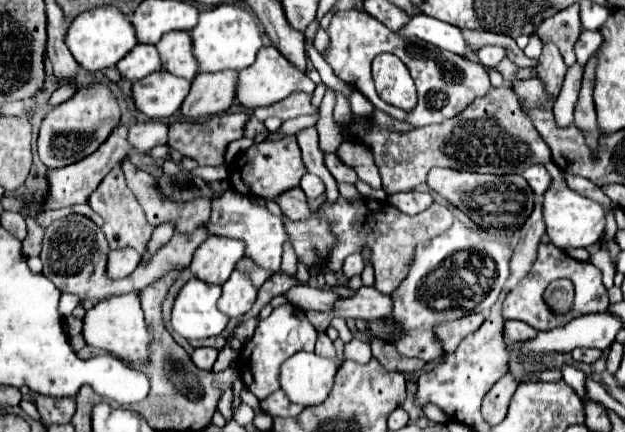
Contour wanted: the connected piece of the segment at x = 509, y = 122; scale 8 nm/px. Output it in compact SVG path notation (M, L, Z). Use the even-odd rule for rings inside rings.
M509 84L491 88L483 98L477 98L469 108L443 124L417 128L407 134L393 134L377 128L369 118L365 118L351 124L351 130L353 140L365 142L373 148L383 178L383 190L387 194L409 192L421 186L433 166L485 174L523 174L531 164L547 164L551 160L549 146L521 110L517 94Z

